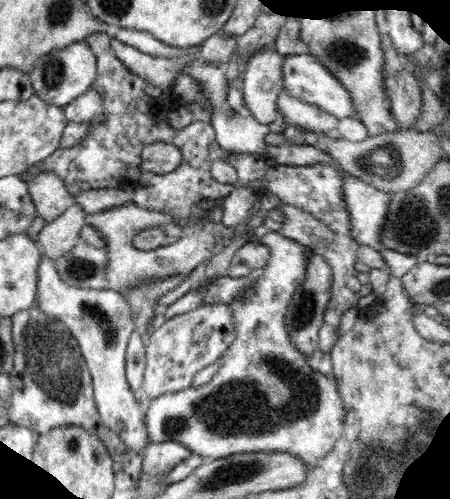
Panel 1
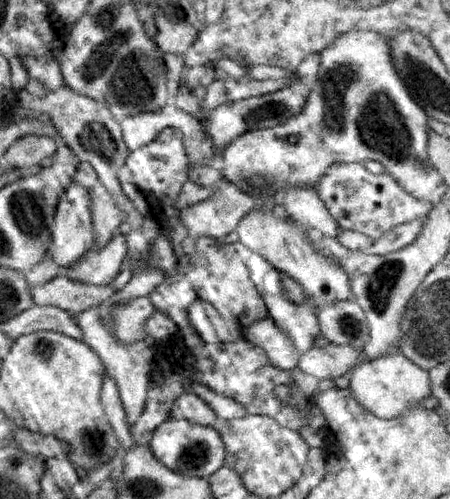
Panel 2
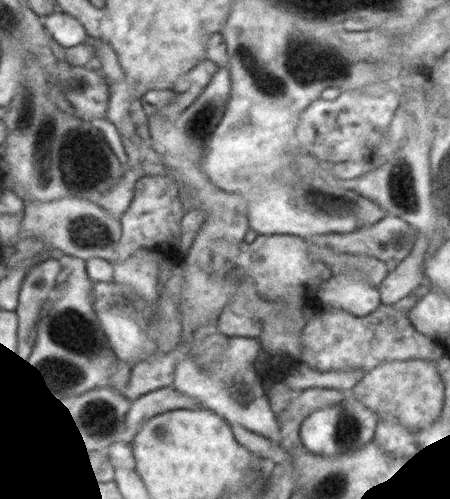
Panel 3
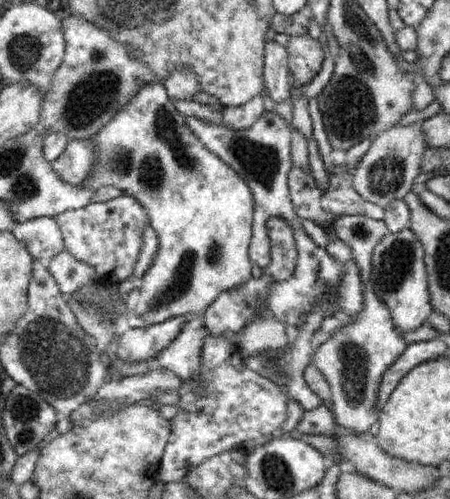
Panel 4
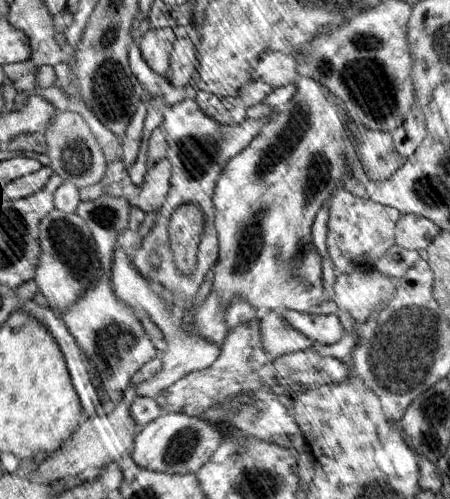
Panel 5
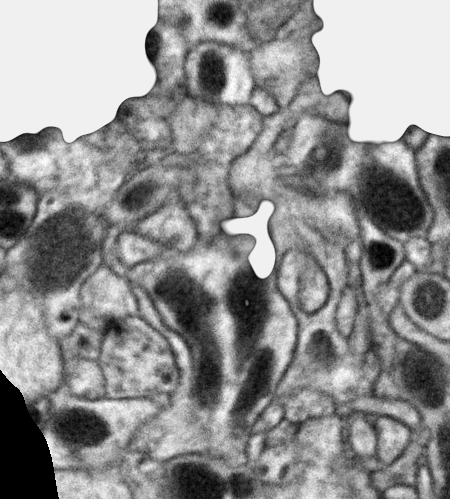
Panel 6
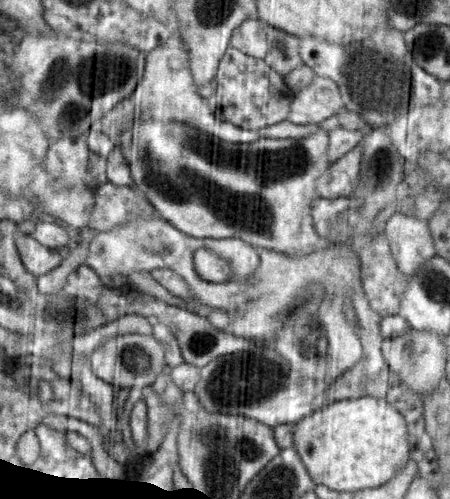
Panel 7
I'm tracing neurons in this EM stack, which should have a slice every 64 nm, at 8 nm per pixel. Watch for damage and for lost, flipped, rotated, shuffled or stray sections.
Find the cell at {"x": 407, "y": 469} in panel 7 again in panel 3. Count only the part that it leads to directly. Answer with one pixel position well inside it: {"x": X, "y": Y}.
{"x": 132, "y": 488}

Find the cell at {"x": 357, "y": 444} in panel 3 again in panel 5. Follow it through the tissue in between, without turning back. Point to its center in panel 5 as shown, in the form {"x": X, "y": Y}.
{"x": 170, "y": 442}

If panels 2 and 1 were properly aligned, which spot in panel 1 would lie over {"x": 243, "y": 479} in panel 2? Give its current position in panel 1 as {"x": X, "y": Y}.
{"x": 8, "y": 107}

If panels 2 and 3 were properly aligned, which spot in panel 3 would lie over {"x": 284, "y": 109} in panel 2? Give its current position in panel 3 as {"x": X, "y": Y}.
{"x": 221, "y": 100}

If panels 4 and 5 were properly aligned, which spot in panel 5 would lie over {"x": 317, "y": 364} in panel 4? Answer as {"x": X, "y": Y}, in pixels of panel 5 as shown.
{"x": 148, "y": 356}

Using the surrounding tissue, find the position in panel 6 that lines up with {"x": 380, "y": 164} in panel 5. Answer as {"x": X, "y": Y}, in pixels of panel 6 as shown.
{"x": 149, "y": 433}

